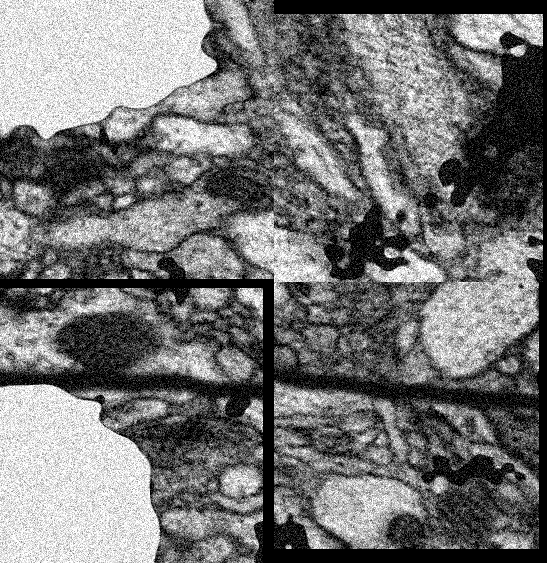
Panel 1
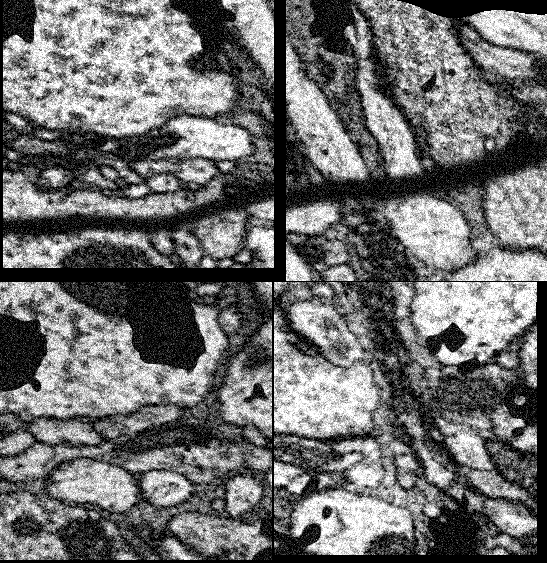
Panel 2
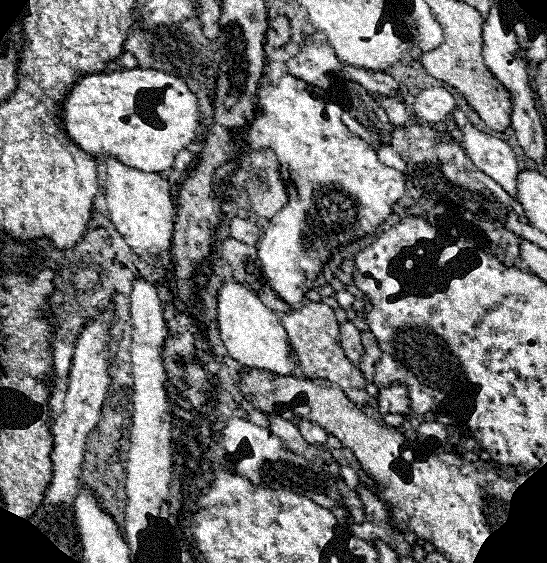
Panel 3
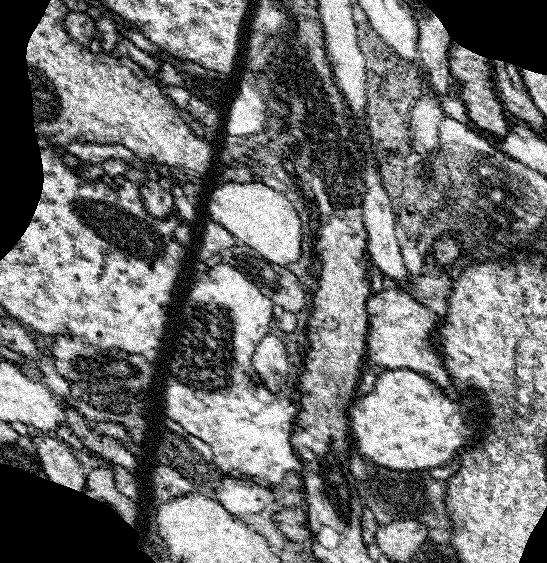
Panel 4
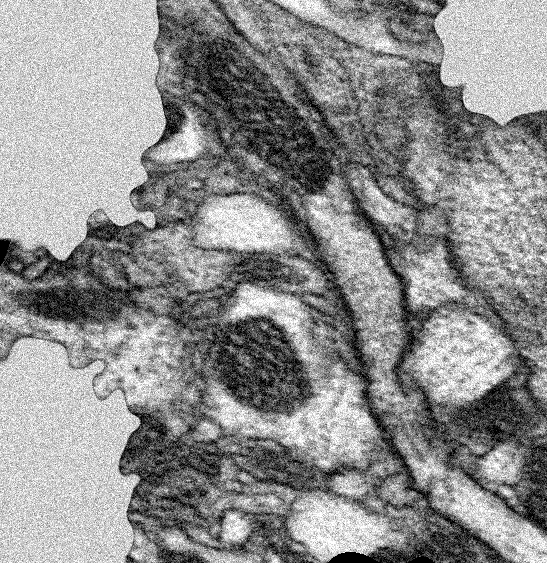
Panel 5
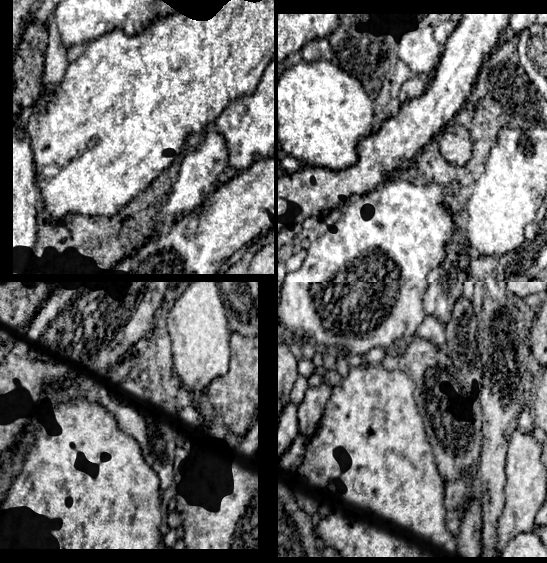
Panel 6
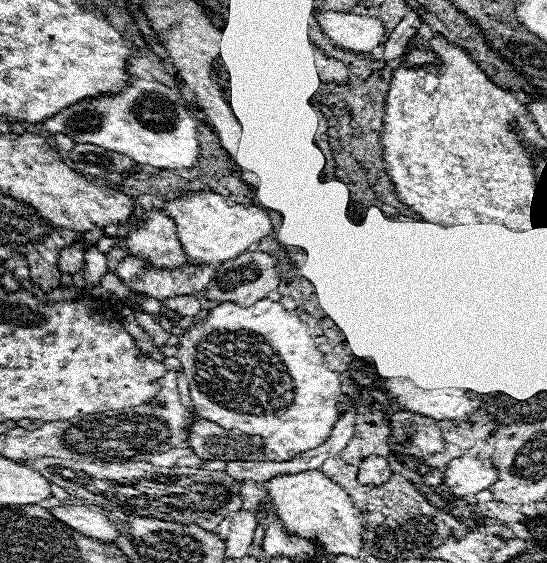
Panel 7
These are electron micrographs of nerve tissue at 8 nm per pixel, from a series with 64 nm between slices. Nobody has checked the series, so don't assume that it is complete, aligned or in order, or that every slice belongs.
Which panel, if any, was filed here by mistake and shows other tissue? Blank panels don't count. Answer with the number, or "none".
none

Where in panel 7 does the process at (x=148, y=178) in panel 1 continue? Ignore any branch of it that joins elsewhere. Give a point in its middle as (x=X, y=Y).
(x=153, y=236)

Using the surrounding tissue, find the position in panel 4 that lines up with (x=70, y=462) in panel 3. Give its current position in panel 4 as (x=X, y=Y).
(x=425, y=67)

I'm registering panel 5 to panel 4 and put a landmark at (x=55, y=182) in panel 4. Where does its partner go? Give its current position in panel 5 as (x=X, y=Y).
(x=11, y=289)

